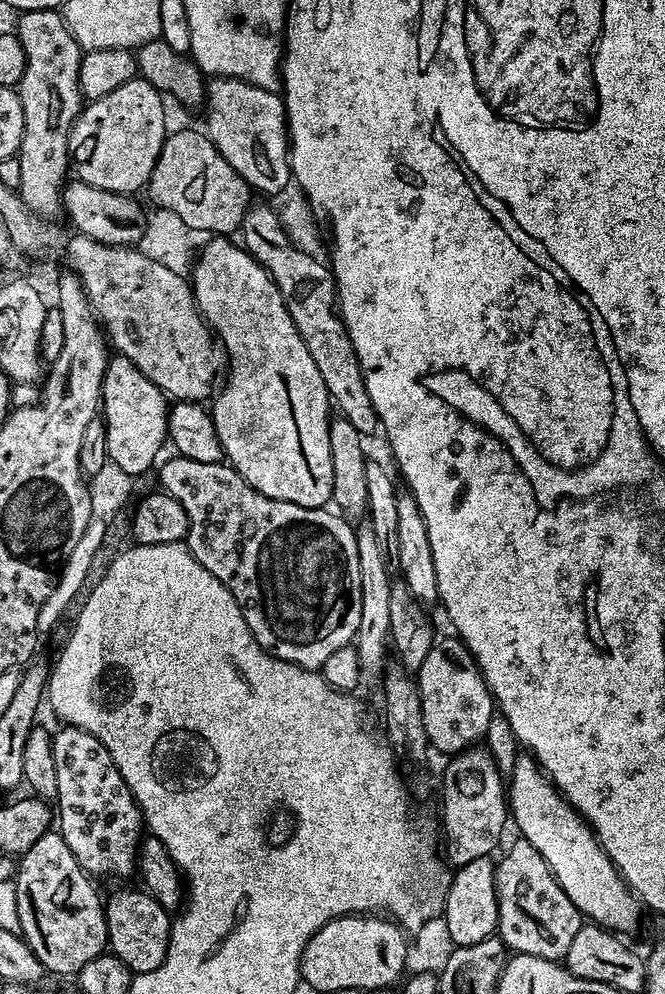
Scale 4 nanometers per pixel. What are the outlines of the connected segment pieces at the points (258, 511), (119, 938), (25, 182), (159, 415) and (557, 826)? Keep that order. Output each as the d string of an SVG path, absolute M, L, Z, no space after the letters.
M179 454L173 457L159 465L159 487L182 502L188 519L186 543L196 561L234 594L246 626L265 652L300 668L323 669L334 650L355 641L358 622L362 622L362 582L358 582L358 542L353 525L343 515L328 512L327 507L307 508L266 498L227 462L194 462L194 458Z
M135 887L120 888L117 892L110 893L109 896L106 896L106 903L104 904L104 917L108 923L108 948L111 955L117 956L133 974L158 970L158 966L162 966L162 962L168 953L173 921L169 909L163 908L149 892L144 891L143 887Z
M55 8L25 12L19 18L21 20L14 25L14 31L22 42L22 50L26 50L26 70L18 85L26 130L22 134L19 154L21 184L18 191L22 202L26 202L26 206L33 208L38 215L59 217L62 193L70 176L68 135L82 111L79 84L82 49L70 34L63 15Z
M119 353L113 355L103 378L101 396L109 461L133 478L145 475L149 471L147 468L157 463L156 455L168 440L169 407L169 397L136 369L132 361Z
M517 755L514 770L506 780L506 793L511 823L516 823L520 831L517 833L530 842L538 854L542 854L558 886L566 890L566 898L574 902L581 917L616 934L624 934L627 928L638 927L642 905L636 899L636 893L620 876L616 861L604 853L591 826L568 805L568 801L544 773L543 767L531 755Z

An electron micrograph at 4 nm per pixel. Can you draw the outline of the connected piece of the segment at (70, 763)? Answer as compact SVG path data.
M64 726L61 729L60 733L57 731L52 737L54 771L58 774L58 794L54 804L58 809L59 834L66 846L70 846L70 854L74 854L74 858L89 877L128 876L131 872L133 875L138 868L138 845L146 828L140 807L137 806L122 774L116 769L115 762L110 758L110 750L106 750L106 746L98 742L98 738L81 728Z

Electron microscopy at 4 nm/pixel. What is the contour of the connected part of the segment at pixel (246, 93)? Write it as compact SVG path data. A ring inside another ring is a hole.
M217 76L207 81L202 111L208 123L208 139L253 190L275 194L289 185L292 167L288 164L288 122L284 118L284 102L279 91L271 92L233 76Z

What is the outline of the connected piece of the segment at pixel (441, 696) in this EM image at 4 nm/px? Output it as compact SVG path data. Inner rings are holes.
M449 634L445 640L437 639L432 645L430 654L426 654L426 662L422 662L420 671L415 673L416 689L420 695L422 708L422 726L428 735L428 743L440 752L457 754L468 748L479 745L488 735L488 727L494 715L492 692L486 686L484 676L476 665L470 650L455 635Z

